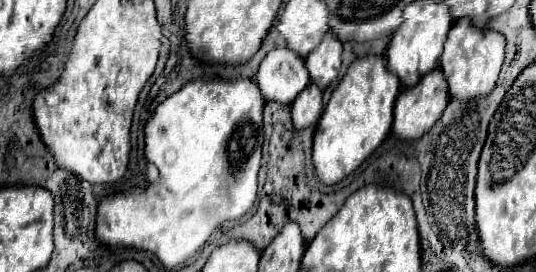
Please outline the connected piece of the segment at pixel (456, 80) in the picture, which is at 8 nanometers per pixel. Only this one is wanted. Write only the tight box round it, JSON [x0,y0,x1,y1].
[441,18,505,100]

